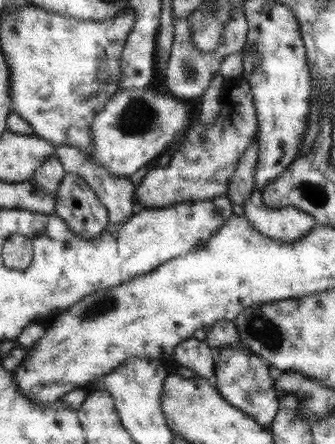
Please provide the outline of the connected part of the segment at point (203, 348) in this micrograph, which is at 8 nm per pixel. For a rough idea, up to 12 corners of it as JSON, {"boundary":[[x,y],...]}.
{"boundary":[[192,336],[176,345],[173,359],[213,382],[216,352]]}

